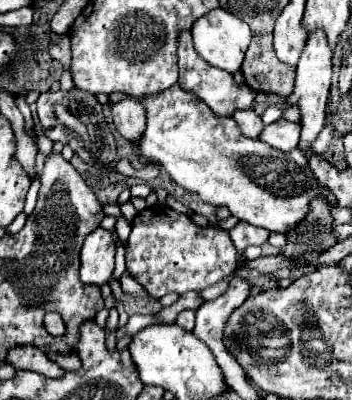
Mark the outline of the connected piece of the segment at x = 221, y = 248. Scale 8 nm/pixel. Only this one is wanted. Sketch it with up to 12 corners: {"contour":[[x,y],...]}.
{"contour":[[166,204],[132,220],[126,268],[154,298],[230,276],[228,230]]}

